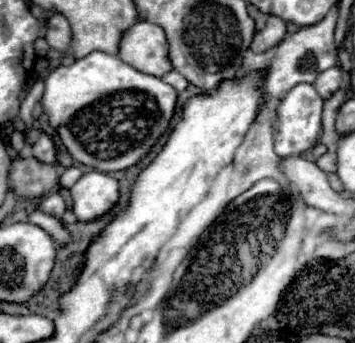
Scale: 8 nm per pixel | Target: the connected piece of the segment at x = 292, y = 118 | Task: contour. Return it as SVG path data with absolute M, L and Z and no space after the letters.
M299 83L297 87L285 93L285 97L281 99L275 111L275 121L273 121L273 141L275 141L275 153L279 153L279 157L299 155L317 145L317 139L321 135L323 103L325 101L317 95L315 87L309 83Z

